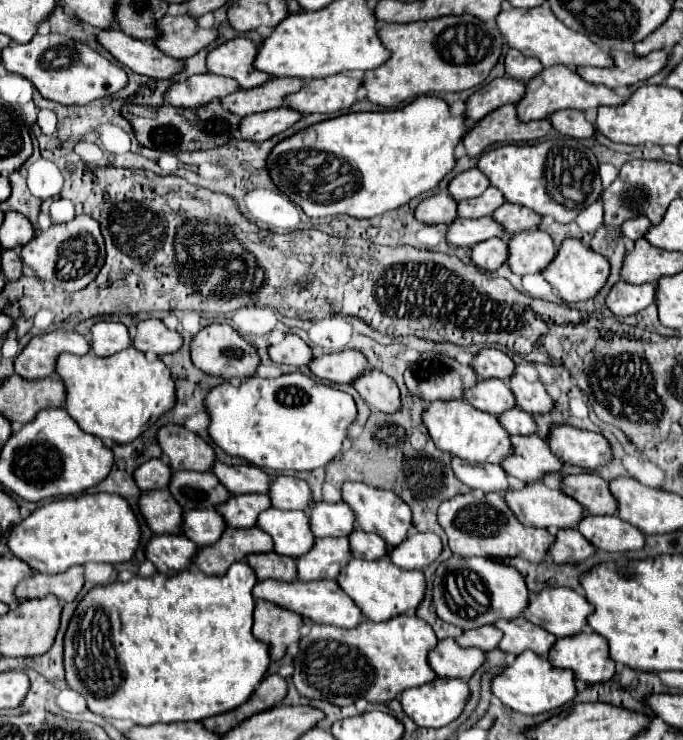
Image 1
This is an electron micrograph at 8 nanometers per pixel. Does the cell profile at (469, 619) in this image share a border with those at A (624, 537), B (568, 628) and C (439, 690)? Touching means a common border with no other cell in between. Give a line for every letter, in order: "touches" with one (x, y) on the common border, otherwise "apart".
A: apart
B: touches (527, 605)
C: apart

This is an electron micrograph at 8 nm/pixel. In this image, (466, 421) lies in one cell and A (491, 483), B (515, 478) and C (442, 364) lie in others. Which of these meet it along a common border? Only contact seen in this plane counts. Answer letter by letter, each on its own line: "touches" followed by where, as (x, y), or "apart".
A: touches (475, 463)
B: touches (513, 450)
C: touches (446, 400)

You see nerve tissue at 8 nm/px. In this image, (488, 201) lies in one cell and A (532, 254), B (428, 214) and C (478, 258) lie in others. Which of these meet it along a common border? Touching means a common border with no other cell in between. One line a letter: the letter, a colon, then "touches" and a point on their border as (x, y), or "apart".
A: apart
B: touches (456, 209)
C: apart

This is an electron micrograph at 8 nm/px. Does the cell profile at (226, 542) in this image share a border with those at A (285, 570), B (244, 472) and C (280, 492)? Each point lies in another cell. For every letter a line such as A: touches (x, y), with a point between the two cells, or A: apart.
A: touches (257, 553)
B: apart
C: apart

